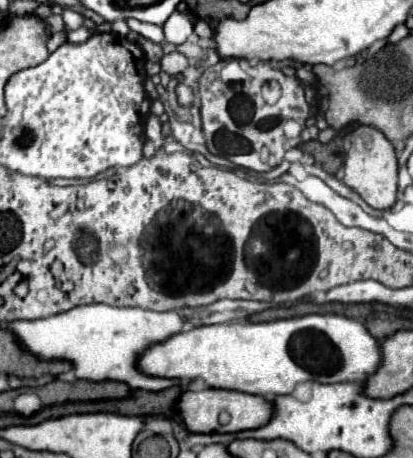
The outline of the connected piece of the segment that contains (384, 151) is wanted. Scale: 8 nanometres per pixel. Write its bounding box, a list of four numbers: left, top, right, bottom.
[343,125,397,209]

